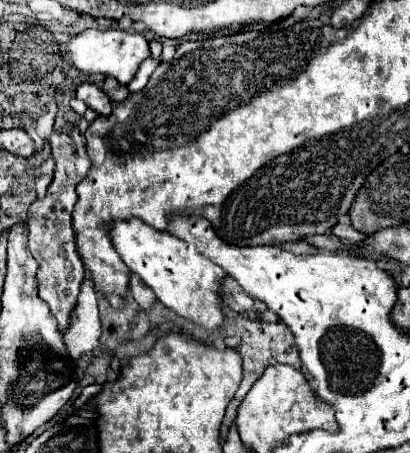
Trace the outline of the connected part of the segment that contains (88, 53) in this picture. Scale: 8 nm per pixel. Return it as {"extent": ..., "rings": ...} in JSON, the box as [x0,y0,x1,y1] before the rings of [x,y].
{"extent":[68,29,150,85],"rings":[[[86,29],[68,41],[68,63],[80,73],[100,73],[104,77],[114,77],[120,85],[128,85],[138,71],[138,65],[150,57],[148,41],[140,33],[122,31],[122,29]]]}

